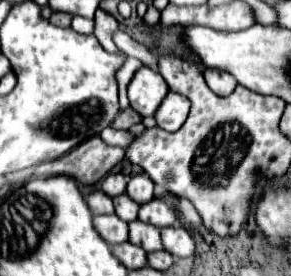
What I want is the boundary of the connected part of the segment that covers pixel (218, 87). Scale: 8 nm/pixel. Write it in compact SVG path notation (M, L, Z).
M211 68L211 70L203 70L205 74L205 82L207 86L217 94L217 96L229 96L231 90L237 86L237 80L233 74L229 72L223 72L223 70L217 70L217 68Z

